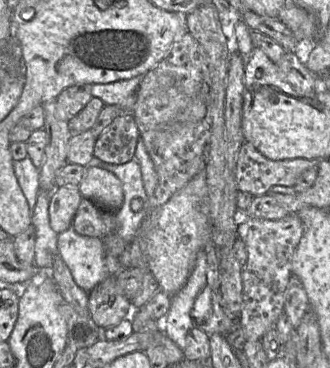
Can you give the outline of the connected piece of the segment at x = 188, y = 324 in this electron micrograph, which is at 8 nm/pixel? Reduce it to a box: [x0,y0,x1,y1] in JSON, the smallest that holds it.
[157,264,207,350]

